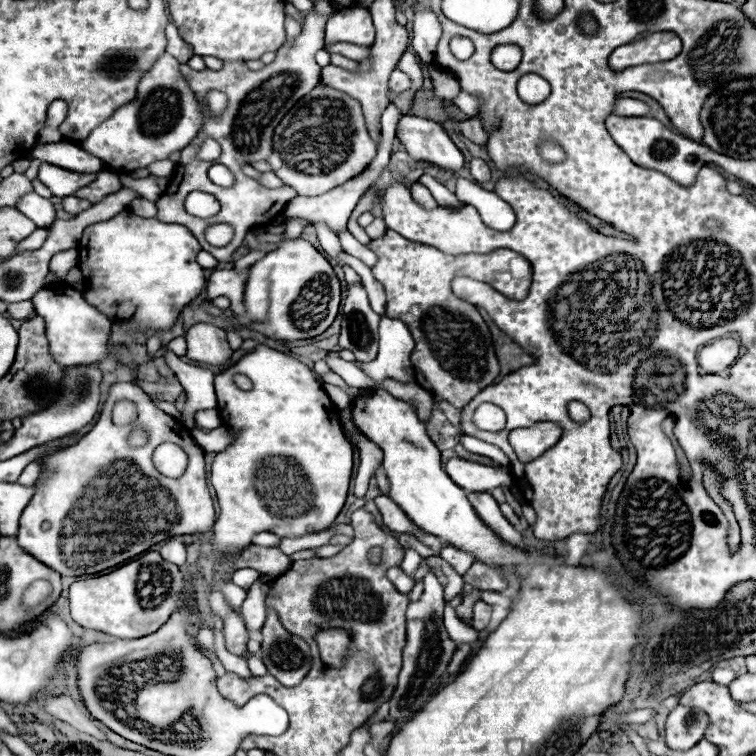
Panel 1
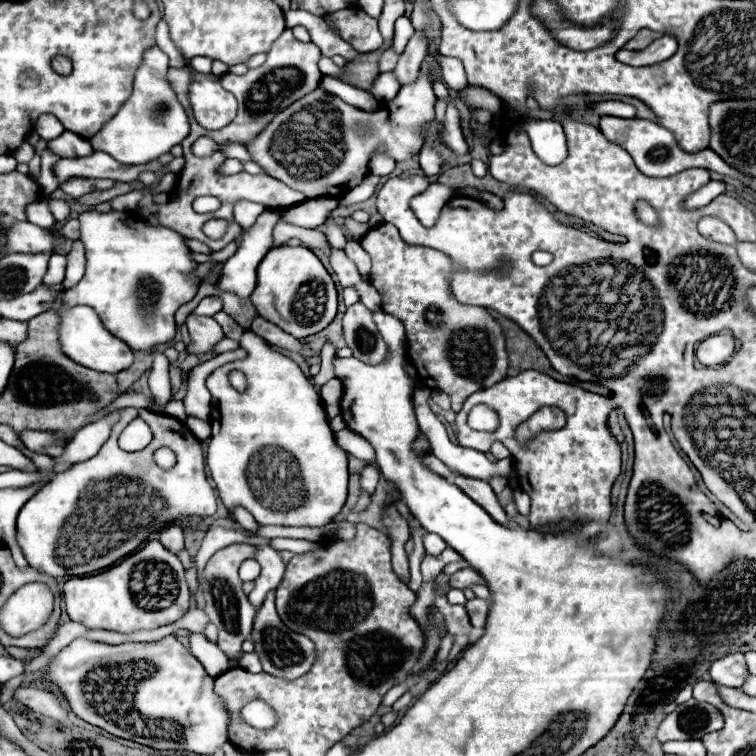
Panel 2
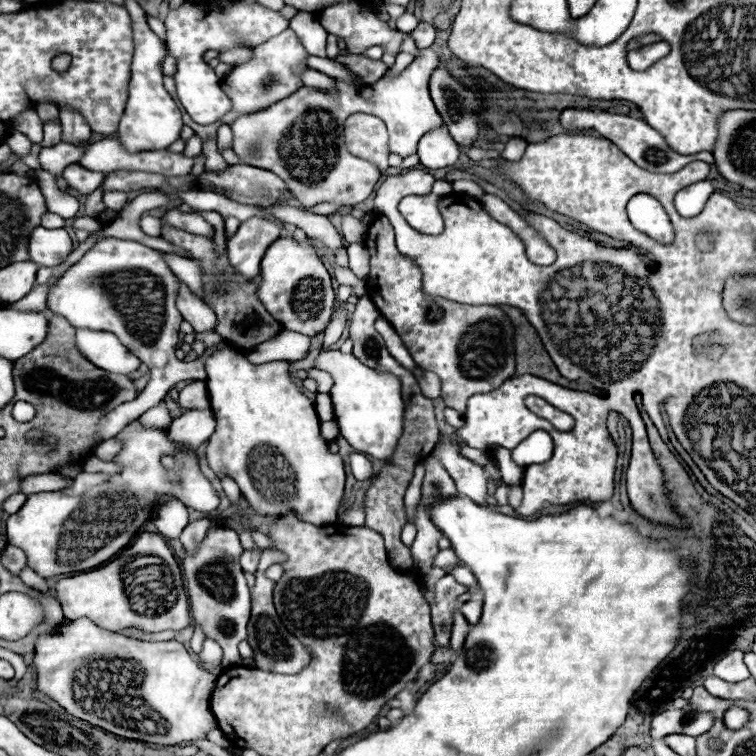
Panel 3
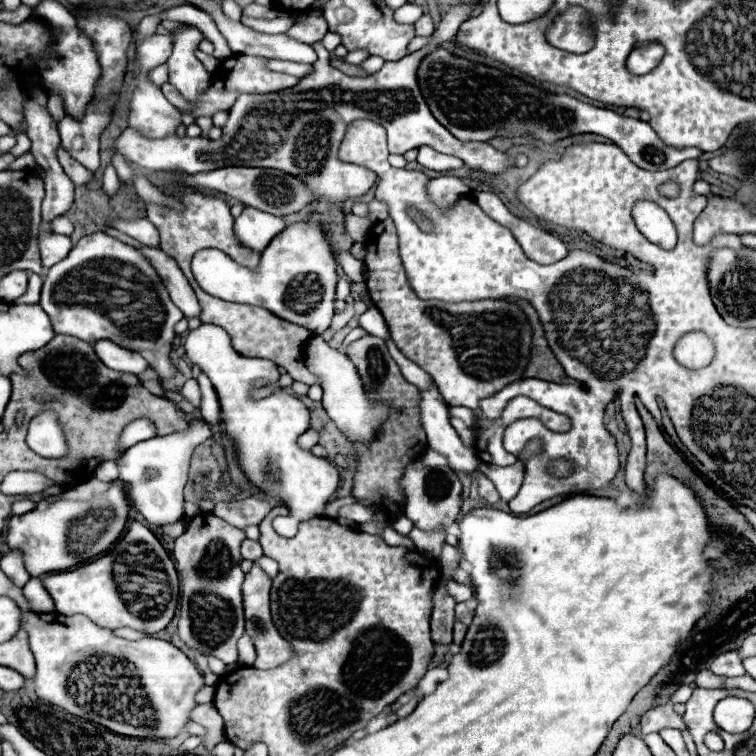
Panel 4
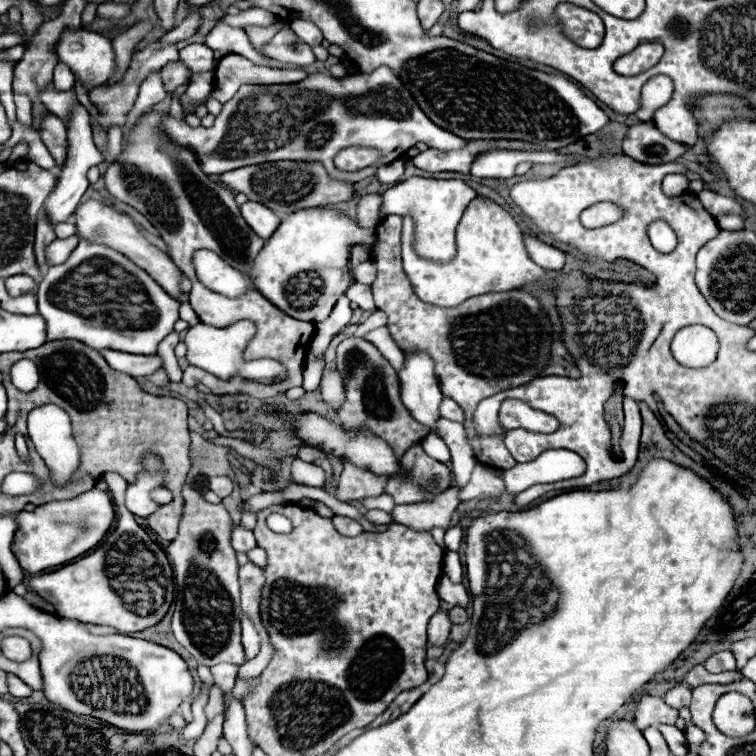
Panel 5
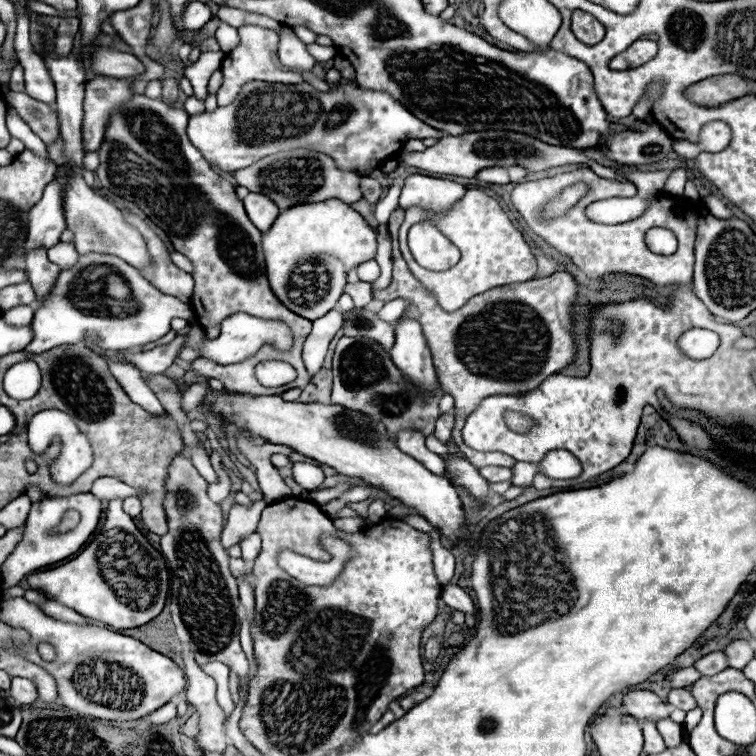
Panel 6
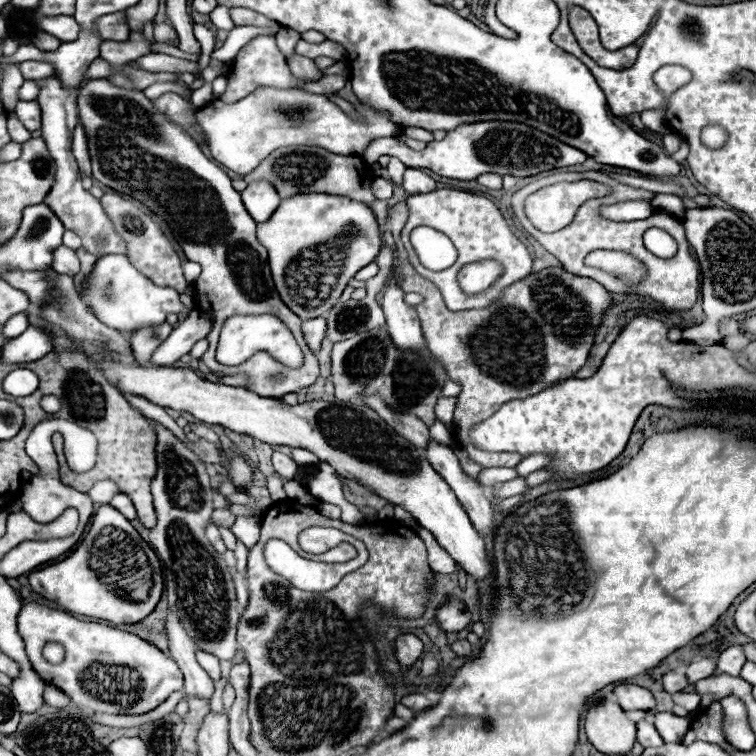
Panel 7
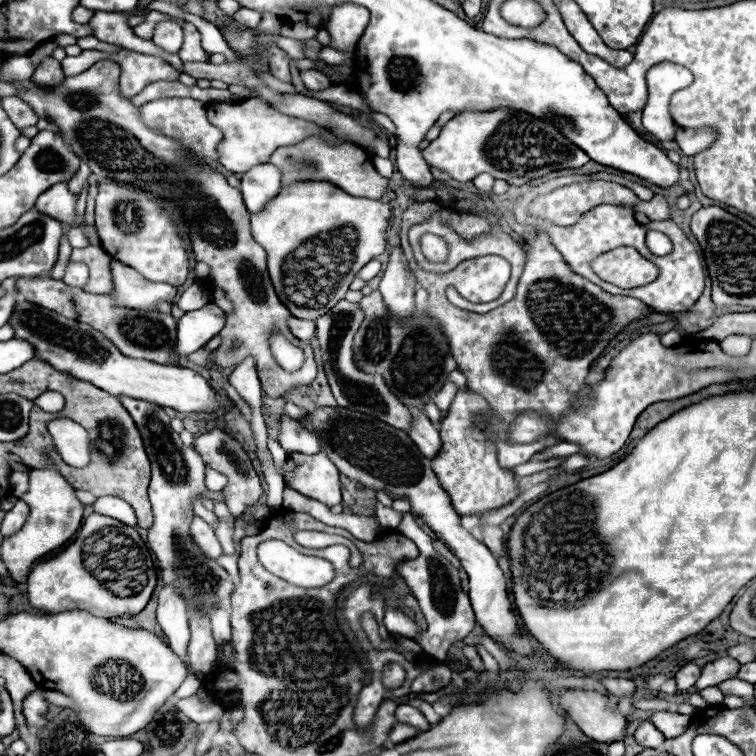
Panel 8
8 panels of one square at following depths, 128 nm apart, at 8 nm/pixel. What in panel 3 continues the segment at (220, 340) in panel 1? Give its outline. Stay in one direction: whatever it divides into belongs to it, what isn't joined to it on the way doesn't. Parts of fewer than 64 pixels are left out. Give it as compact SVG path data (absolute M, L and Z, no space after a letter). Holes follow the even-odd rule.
M180 282L180 296L178 296L178 310L182 318L192 324L194 332L212 332L216 328L216 314L210 310L200 298L196 298L186 284Z

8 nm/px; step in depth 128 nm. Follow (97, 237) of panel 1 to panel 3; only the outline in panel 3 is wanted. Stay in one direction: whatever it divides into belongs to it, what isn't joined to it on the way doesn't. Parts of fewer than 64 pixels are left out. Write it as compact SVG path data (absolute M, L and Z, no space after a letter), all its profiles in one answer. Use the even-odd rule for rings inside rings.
M120 238L96 240L96 244L82 256L82 260L74 264L50 290L48 310L52 314L62 314L76 328L116 334L120 342L150 368L150 382L138 394L138 398L114 408L100 420L90 454L94 454L102 442L118 434L122 426L130 424L148 408L156 406L178 382L206 378L204 364L211 354L210 350L194 362L182 362L174 356L178 344L178 326L182 322L182 316L176 310L176 298L178 280L170 272L162 252L152 250L140 242Z

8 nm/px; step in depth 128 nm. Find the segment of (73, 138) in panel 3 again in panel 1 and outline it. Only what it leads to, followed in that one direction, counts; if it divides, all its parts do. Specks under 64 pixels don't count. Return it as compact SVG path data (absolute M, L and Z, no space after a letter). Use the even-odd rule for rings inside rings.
M62 140L56 144L36 144L32 148L32 158L76 174L94 174L102 170L100 158L92 158L92 154L84 154L84 150L70 140Z

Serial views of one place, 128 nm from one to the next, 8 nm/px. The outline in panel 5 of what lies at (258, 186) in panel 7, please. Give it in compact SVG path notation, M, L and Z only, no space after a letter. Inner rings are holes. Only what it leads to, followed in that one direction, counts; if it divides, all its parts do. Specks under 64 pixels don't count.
M246 202L242 208L242 218L246 220L246 224L262 238L268 240L276 228L280 226L280 218L276 214L270 214L270 210L266 210L266 206L258 206L258 202Z

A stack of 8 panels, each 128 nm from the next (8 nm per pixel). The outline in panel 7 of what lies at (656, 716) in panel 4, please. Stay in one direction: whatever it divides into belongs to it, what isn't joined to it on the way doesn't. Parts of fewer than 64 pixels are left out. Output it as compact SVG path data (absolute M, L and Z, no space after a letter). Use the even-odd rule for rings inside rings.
M620 684L614 694L624 710L652 710L656 706L652 692L636 684Z

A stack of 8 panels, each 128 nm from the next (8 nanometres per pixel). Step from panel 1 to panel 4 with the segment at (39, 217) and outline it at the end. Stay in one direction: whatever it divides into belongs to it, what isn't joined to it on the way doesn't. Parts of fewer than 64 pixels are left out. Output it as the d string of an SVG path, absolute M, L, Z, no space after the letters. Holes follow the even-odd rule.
M58 216L58 218L54 218L54 222L50 222L50 230L56 234L70 236L72 234L72 222L66 216Z

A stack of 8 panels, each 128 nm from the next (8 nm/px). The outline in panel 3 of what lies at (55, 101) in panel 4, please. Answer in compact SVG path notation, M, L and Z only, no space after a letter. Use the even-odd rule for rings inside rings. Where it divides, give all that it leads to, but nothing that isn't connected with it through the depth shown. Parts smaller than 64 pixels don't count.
M44 124L44 140L42 140L42 146L48 148L48 146L54 146L62 140L62 126L60 124Z

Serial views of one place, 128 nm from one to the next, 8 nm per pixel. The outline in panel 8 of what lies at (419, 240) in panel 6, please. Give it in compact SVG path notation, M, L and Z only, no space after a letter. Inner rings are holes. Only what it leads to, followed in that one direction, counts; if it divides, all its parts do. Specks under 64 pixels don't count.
M422 234L420 248L430 262L444 262L448 256L448 244L436 234Z

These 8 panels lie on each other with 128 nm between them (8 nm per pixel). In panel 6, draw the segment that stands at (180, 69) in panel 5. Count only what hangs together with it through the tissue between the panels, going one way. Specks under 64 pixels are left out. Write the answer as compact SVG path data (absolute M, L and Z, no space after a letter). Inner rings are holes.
M164 78L162 80L162 100L174 102L178 98L178 80L176 78Z

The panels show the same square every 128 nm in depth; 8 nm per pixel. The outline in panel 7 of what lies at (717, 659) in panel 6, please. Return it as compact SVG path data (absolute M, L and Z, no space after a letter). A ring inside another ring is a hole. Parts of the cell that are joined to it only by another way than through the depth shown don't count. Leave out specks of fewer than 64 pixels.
M708 656L708 658L698 658L698 660L694 660L694 662L688 666L686 676L688 676L690 684L694 684L694 682L698 682L698 680L702 680L702 678L712 676L714 668L716 668L716 658L710 658L710 656Z

